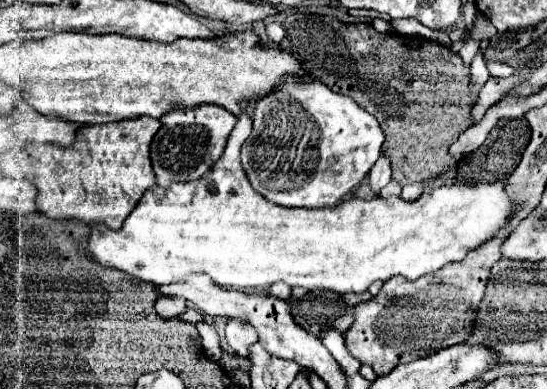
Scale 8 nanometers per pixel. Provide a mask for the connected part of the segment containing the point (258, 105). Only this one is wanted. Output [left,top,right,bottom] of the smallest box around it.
[242,74,384,208]

